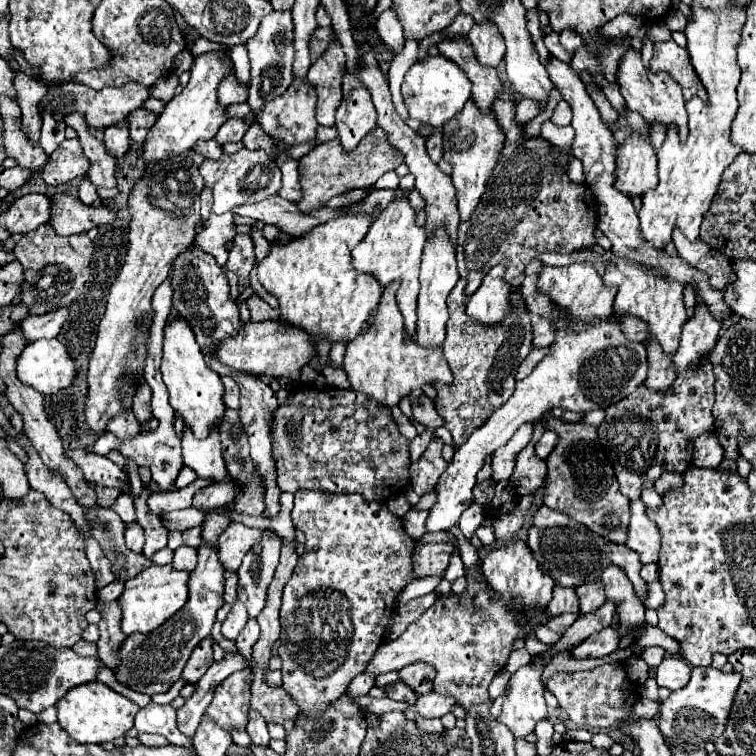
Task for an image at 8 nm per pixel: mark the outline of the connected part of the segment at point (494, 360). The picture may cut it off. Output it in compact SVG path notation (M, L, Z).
M461 279L447 301L449 321L447 321L447 337L443 343L443 351L453 371L453 381L449 385L435 383L437 397L433 401L437 413L445 419L445 427L453 435L455 447L463 445L469 439L469 433L473 433L473 429L479 429L479 425L483 425L483 421L487 421L489 415L513 395L515 367L529 355L533 341L531 313L525 305L519 287L515 287L515 293L511 295L515 311L511 311L499 325L493 327L481 325L471 317L467 317L465 287L467 281Z

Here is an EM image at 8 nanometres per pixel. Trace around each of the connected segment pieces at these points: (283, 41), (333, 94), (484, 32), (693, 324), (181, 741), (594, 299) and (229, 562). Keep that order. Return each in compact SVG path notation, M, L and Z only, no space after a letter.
M273 11L269 13L261 25L255 37L251 37L245 43L249 51L251 61L251 87L249 87L249 107L259 113L261 105L265 105L267 99L275 99L281 93L285 93L289 81L293 81L293 57L295 57L295 45L293 45L293 17L291 11Z
M335 41L321 59L317 59L307 79L317 87L317 123L325 127L335 125L335 111L341 105L343 91L341 91L341 77L345 73L345 53L341 43Z
M481 21L475 23L467 35L469 43L477 51L477 59L481 65L497 67L505 55L505 43L503 37L493 21Z
M699 299L687 323L683 325L681 343L673 357L677 373L689 369L693 363L701 361L701 357L709 355L709 349L713 349L713 345L717 343L721 325L723 323L715 319L707 309L707 305Z
M149 703L145 709L141 709L137 713L135 729L139 733L159 733L173 745L181 745L181 747L193 749L193 741L189 737L181 737L181 733L177 733L175 709L171 705Z
M571 263L565 267L545 265L539 277L539 291L545 291L547 297L551 297L561 311L567 311L573 317L579 317L583 321L589 321L589 319L607 317L609 313L613 313L613 297L617 293L617 287L613 285L605 287L591 263Z
M231 523L219 537L219 559L227 571L237 571L247 551L261 539L261 529Z

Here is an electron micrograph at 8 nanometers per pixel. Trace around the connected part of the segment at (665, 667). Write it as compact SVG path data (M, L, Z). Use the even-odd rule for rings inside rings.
M667 657L657 667L657 685L667 687L671 691L677 691L689 683L691 677L691 665L687 661L681 661L681 657Z

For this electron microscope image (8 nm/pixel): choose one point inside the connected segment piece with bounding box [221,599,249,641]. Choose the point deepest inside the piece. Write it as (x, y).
(237, 617)

